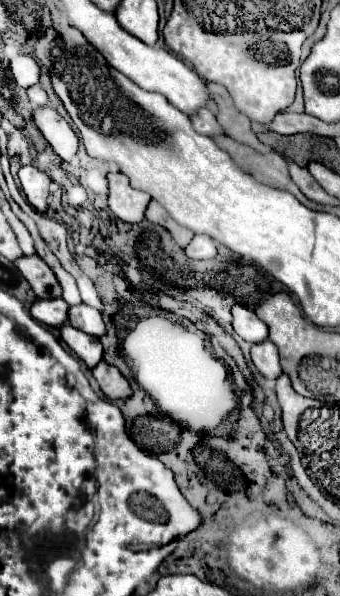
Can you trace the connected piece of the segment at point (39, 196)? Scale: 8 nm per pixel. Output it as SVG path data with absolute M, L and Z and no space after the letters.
M24 166L18 172L20 186L28 198L28 202L38 210L44 212L48 208L48 196L50 196L50 178L46 172L34 168L34 166Z

